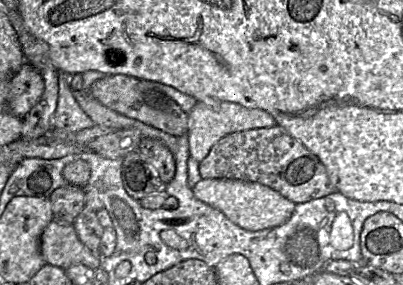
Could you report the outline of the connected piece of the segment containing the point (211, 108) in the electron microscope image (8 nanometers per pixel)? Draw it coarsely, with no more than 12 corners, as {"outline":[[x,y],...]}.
{"outline":[[197,101],[188,114],[189,153],[206,158],[233,132],[276,125],[261,109]]}

